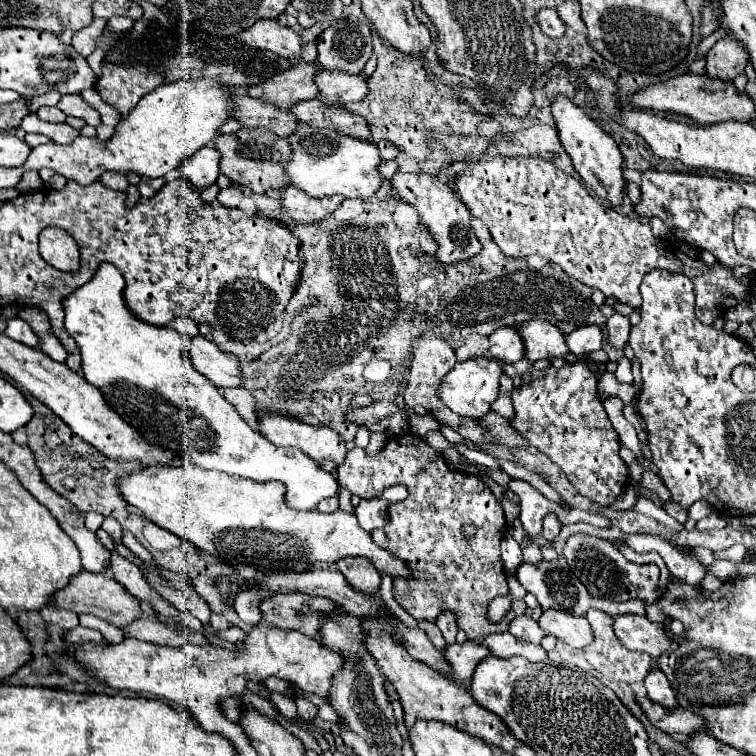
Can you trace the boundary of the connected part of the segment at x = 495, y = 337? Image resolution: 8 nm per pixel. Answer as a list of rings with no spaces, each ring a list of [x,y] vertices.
[[[513,327],[497,329],[489,335],[489,357],[501,363],[515,363],[523,357],[523,341]]]

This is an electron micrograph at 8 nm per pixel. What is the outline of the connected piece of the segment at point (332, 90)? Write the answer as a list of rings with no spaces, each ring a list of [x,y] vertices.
[[[319,71],[313,81],[319,89],[317,99],[327,107],[361,101],[367,95],[367,79],[363,77],[363,73],[351,77],[347,73]]]

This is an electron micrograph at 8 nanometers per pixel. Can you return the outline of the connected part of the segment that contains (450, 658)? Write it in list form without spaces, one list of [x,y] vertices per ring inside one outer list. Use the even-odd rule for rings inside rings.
[[[465,641],[465,643],[453,643],[447,645],[443,651],[443,657],[447,661],[447,665],[451,667],[451,679],[459,685],[463,685],[465,681],[471,679],[475,667],[481,663],[481,659],[485,659],[489,653],[487,649],[483,649],[483,645],[473,643],[473,641]]]

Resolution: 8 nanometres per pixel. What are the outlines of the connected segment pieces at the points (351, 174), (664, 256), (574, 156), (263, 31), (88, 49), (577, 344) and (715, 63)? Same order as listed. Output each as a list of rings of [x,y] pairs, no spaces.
[[[299,125],[297,131],[287,137],[287,143],[291,147],[291,161],[285,165],[289,185],[301,189],[309,197],[319,199],[343,195],[351,199],[365,199],[381,185],[381,177],[375,171],[381,157],[373,143],[363,143],[341,133],[327,133],[327,129],[311,129],[307,125]]]
[[[469,153],[457,161],[453,157],[447,163],[461,163],[463,169],[453,175],[455,191],[461,199],[461,203],[469,209],[473,217],[477,217],[491,233],[493,241],[499,245],[499,249],[509,257],[527,257],[531,253],[537,253],[545,257],[549,263],[559,265],[569,277],[581,281],[583,285],[591,289],[599,289],[607,299],[615,297],[619,303],[625,303],[629,307],[641,305],[639,285],[643,277],[653,269],[667,269],[667,271],[679,271],[687,275],[695,285],[695,315],[701,323],[711,325],[723,311],[739,305],[749,291],[749,287],[737,283],[731,275],[731,269],[715,263],[713,267],[707,267],[699,259],[691,259],[689,255],[677,251],[675,247],[667,245],[663,239],[655,237],[651,233],[651,227],[647,223],[639,223],[637,219],[629,219],[625,215],[615,213],[613,209],[607,209],[603,203],[593,199],[585,185],[577,181],[573,175],[559,169],[553,161],[541,159],[541,157],[491,157],[491,155],[477,155]]]
[[[557,95],[551,103],[551,113],[557,125],[557,133],[559,133],[559,141],[563,145],[563,149],[567,151],[567,155],[573,161],[575,171],[581,175],[583,183],[595,191],[595,195],[599,199],[609,201],[611,205],[621,205],[621,197],[623,197],[623,189],[625,189],[625,179],[621,175],[621,151],[615,143],[615,139],[611,135],[607,135],[597,121],[593,121],[591,117],[587,117],[587,113],[577,107],[569,97]]]
[[[261,19],[249,29],[239,33],[239,39],[261,51],[273,51],[279,57],[293,57],[295,53],[301,53],[301,37],[289,29],[281,27],[275,19]]]
[[[93,19],[93,23],[91,25],[87,25],[85,29],[81,29],[81,31],[77,31],[75,35],[73,35],[73,49],[77,51],[77,53],[81,53],[83,57],[89,57],[93,51],[95,51],[95,47],[97,47],[97,37],[103,33],[103,27],[105,27],[105,23],[107,21],[99,21],[99,19]]]
[[[597,325],[579,327],[567,335],[567,347],[569,347],[569,353],[573,355],[591,355],[593,351],[601,349],[601,341],[603,341],[603,335]]]
[[[731,37],[719,39],[705,57],[705,75],[709,79],[721,79],[721,81],[733,81],[737,75],[743,73],[747,65],[747,53],[731,41]]]

